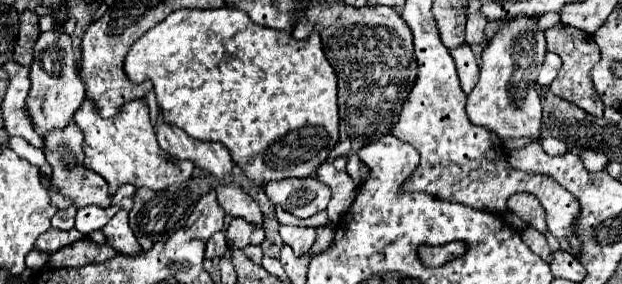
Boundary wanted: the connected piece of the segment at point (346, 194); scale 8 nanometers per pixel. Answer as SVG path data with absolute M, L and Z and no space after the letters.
M330 161L322 163L316 171L318 181L326 183L332 189L332 199L328 205L328 217L332 223L338 223L344 213L348 213L348 207L352 205L352 199L356 197L356 183L346 171L338 171Z

